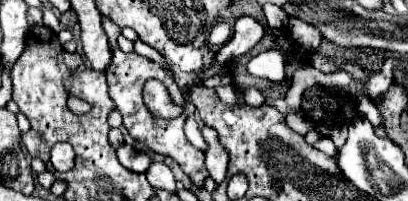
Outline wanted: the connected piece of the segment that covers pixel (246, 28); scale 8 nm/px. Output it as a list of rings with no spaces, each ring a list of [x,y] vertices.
[[[239,17],[233,27],[231,39],[215,53],[215,61],[225,65],[227,61],[233,61],[237,57],[243,57],[263,35],[263,27],[253,17]]]

